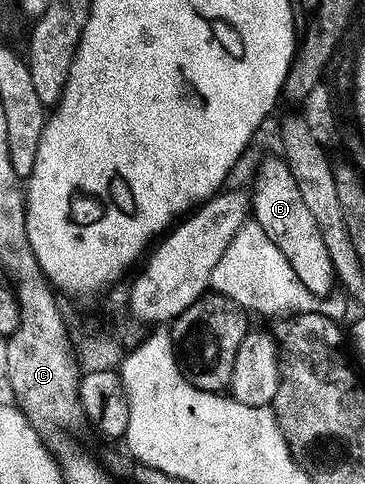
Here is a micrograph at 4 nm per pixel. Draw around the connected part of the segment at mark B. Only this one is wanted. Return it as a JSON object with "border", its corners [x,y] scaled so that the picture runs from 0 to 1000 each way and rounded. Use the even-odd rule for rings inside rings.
{"border":[[[773,324],[732,326],[712,339],[710,362],[699,368],[699,405],[685,407],[682,426],[693,436],[693,457],[715,463],[715,471],[726,471],[726,488],[770,512],[770,529],[792,537],[803,562],[814,562],[814,579],[825,579],[852,607],[888,612],[907,597],[921,597],[912,537],[901,537],[901,519],[879,498],[879,477],[814,390],[814,372],[803,372]]]}

